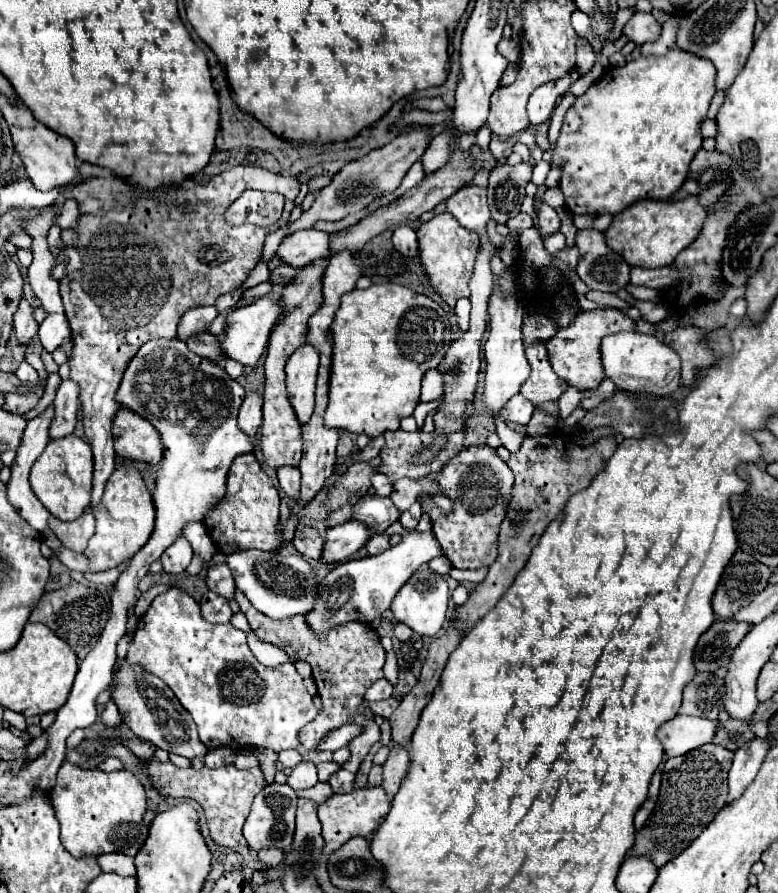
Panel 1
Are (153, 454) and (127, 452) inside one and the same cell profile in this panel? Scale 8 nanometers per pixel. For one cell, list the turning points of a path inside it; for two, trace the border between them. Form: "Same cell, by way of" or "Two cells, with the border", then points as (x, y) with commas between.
Same cell, by way of (138, 455)

